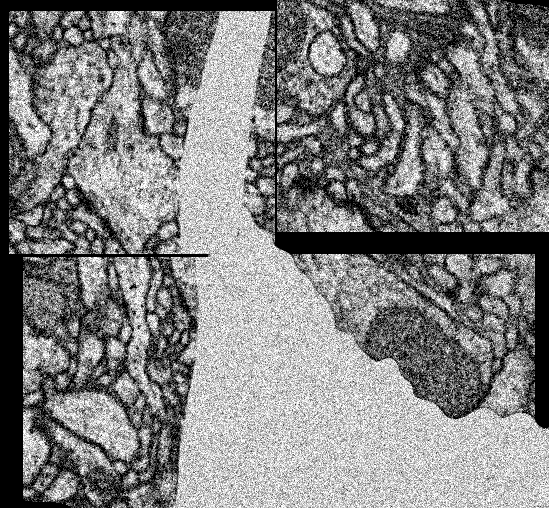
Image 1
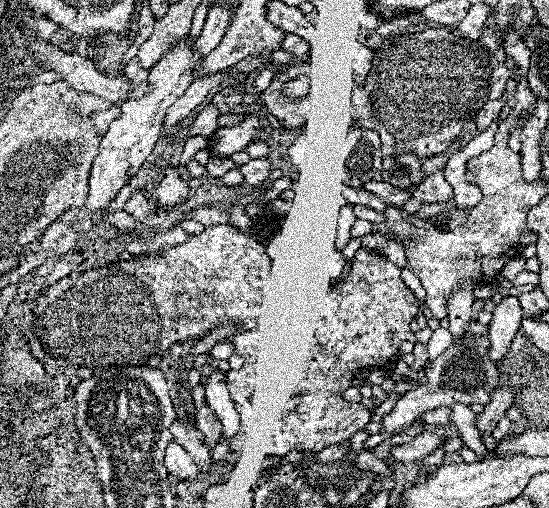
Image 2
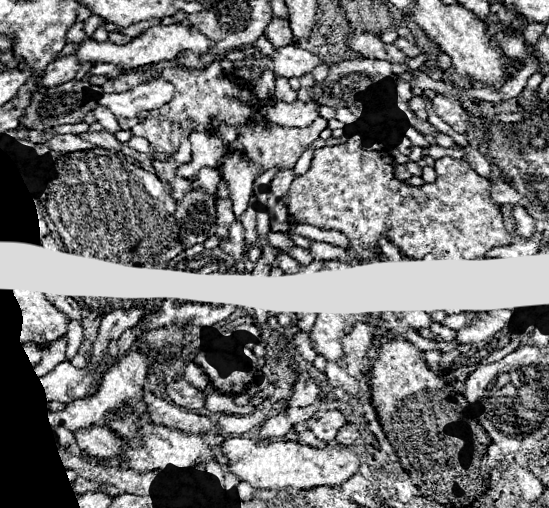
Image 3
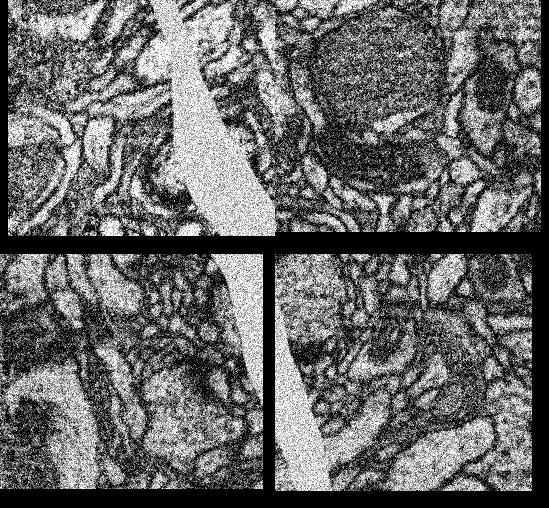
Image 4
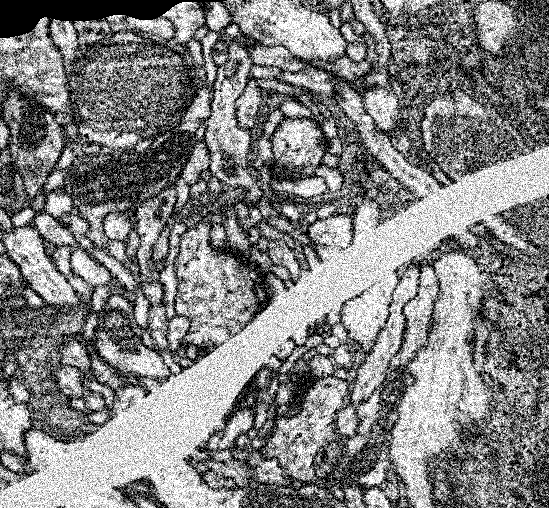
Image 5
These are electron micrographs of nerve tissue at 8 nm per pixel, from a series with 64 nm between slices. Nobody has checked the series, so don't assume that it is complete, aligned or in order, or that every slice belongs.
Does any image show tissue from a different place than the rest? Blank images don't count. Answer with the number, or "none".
none

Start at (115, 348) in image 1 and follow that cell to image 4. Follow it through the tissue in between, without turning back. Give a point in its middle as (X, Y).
(337, 393)

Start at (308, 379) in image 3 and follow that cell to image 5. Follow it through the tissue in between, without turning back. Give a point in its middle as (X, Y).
(330, 237)

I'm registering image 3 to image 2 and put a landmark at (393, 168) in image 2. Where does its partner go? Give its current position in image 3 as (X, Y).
(200, 230)

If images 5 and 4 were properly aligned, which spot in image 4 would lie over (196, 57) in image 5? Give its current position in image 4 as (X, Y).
(311, 40)

